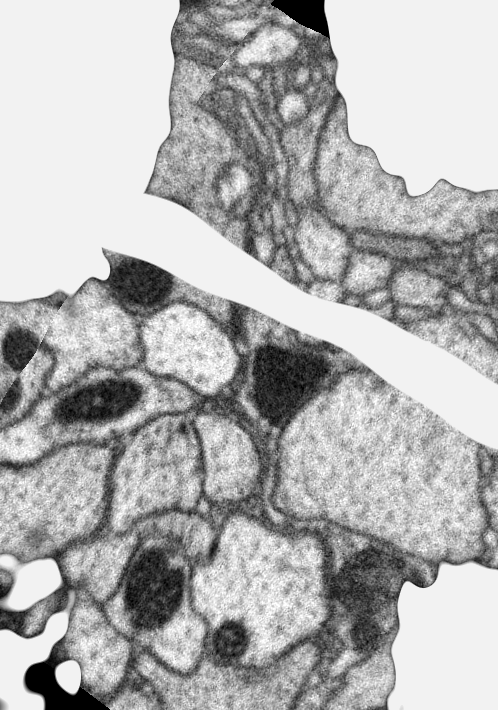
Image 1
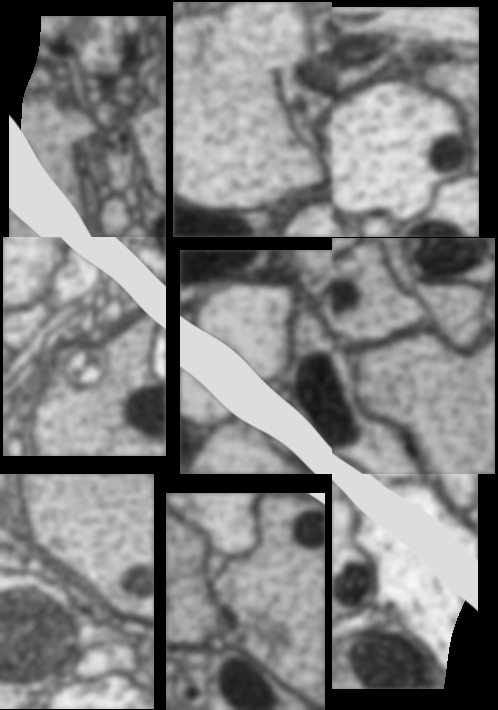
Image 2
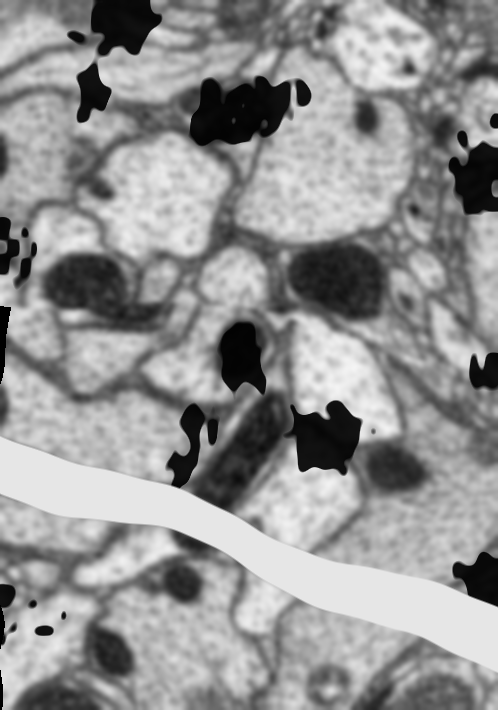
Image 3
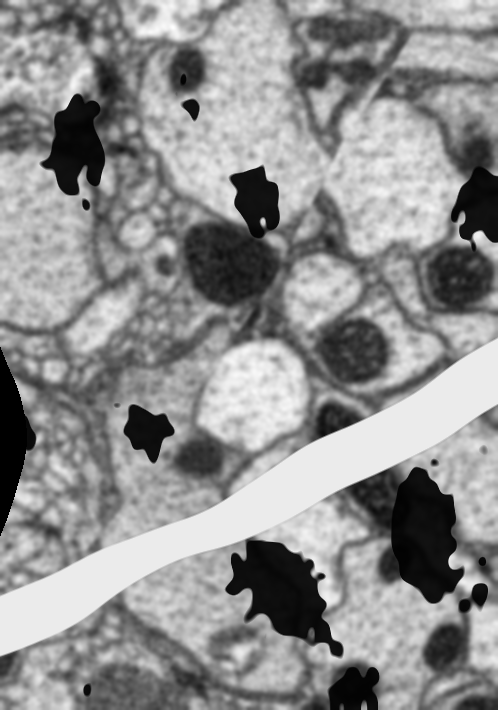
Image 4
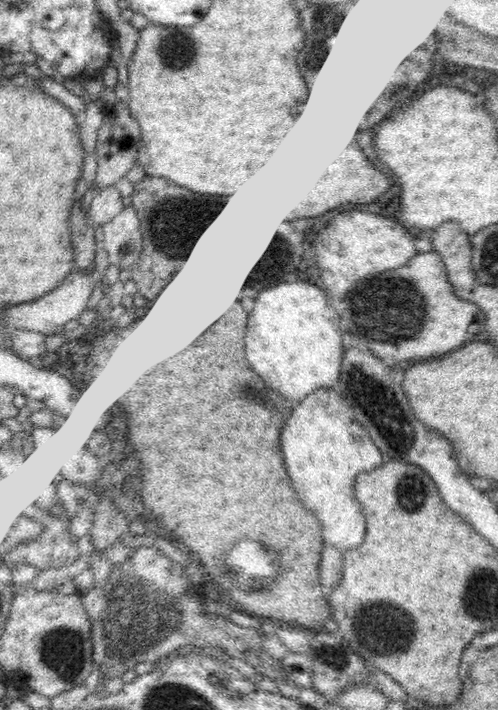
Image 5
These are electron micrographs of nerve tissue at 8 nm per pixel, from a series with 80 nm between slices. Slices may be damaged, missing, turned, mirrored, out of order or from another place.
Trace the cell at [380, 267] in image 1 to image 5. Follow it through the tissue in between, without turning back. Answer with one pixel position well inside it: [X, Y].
[106, 205]

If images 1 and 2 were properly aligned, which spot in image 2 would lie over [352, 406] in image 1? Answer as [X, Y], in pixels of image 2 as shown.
[177, 159]

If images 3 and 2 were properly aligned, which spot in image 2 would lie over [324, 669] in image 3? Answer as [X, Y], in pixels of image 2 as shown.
[149, 562]

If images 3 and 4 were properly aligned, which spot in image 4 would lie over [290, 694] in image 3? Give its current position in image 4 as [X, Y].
[276, 659]

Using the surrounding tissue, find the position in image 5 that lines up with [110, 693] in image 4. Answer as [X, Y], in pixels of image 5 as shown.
[112, 605]

